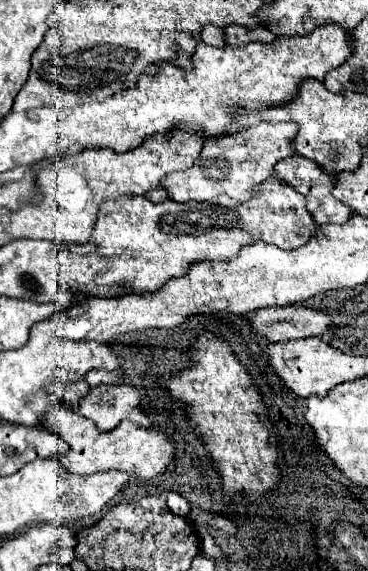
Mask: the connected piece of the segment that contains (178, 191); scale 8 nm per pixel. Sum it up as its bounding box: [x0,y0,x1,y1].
[162,122,294,202]

